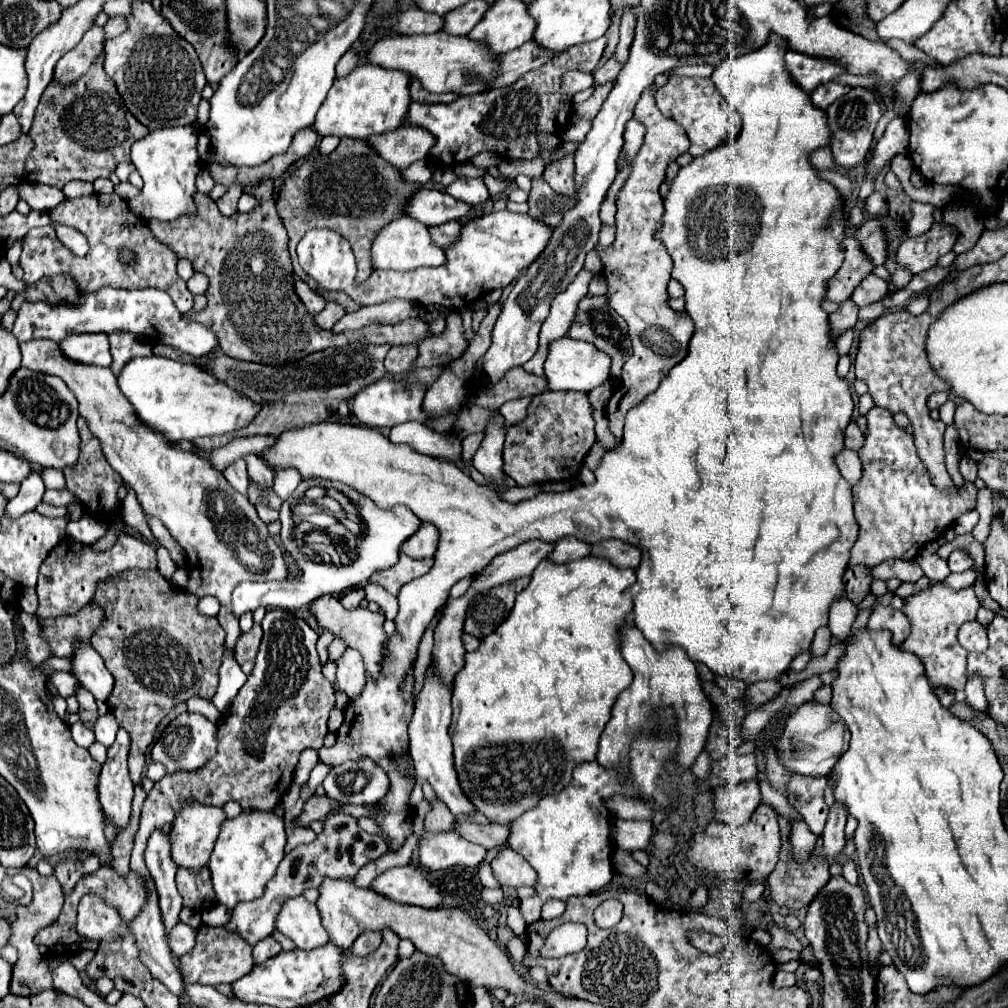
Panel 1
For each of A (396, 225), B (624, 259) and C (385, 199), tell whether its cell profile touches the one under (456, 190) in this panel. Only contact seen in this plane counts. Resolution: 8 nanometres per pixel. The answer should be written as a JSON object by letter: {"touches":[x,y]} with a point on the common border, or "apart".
{"A":"apart","B":"apart","C":"apart"}

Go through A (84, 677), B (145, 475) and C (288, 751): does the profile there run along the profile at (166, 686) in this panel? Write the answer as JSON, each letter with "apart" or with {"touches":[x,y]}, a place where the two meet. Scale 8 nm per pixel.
{"A":{"touches":[105,667]},"B":{"touches":[224,631]},"C":{"touches":[135,833]}}

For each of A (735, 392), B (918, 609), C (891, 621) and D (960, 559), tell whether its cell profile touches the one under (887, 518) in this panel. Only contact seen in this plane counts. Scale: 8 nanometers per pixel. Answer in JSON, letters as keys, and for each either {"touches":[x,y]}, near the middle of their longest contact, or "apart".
{"A":{"touches":[856,522]},"B":"apart","C":"apart","D":"apart"}

